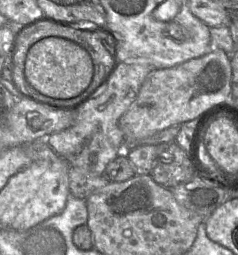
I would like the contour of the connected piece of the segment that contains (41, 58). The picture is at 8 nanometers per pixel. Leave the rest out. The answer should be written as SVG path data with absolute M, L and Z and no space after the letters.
M46 37L29 49L25 74L32 87L50 97L51 103L63 105L88 92L94 76L94 66L88 52L79 44L60 37Z

